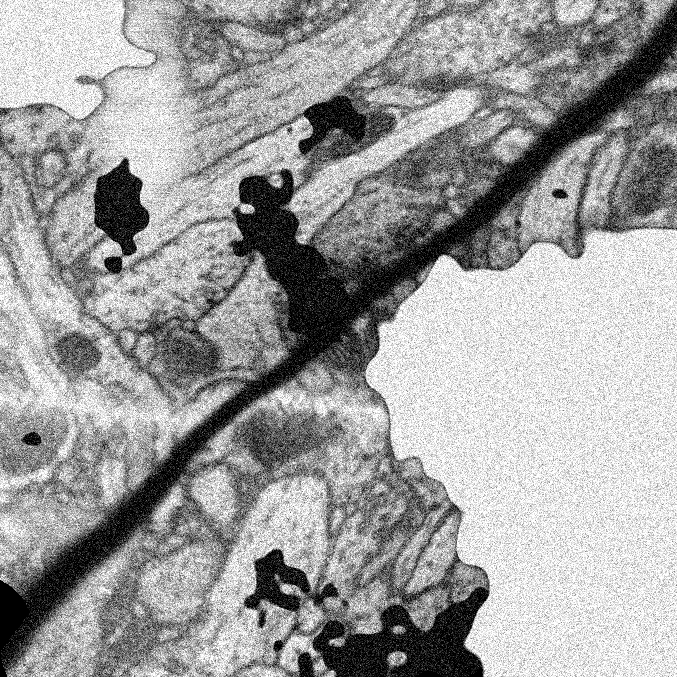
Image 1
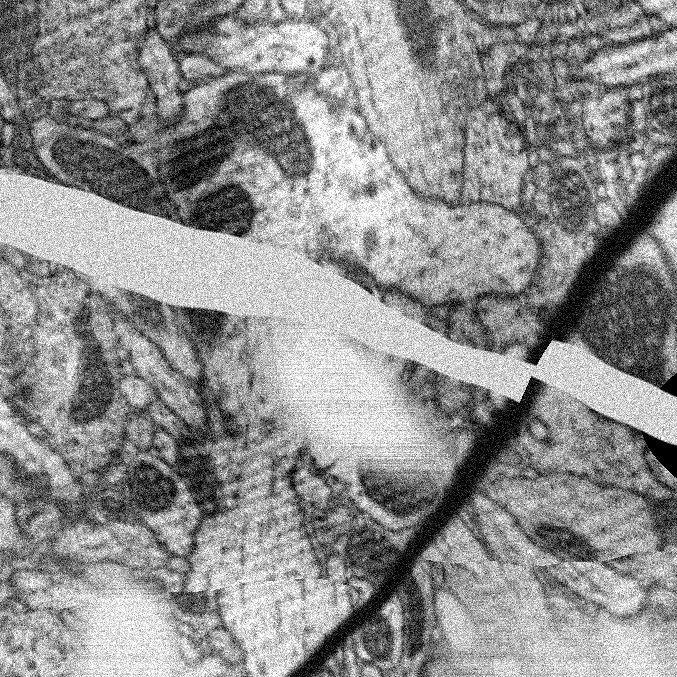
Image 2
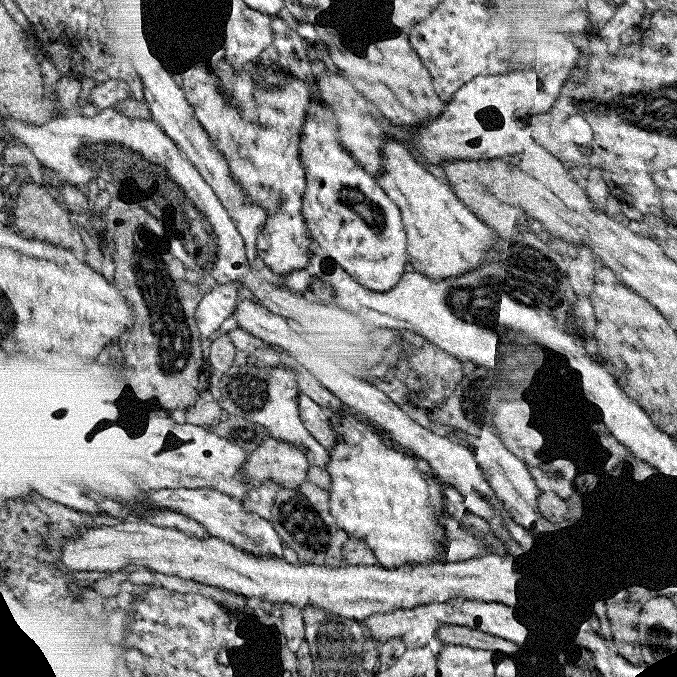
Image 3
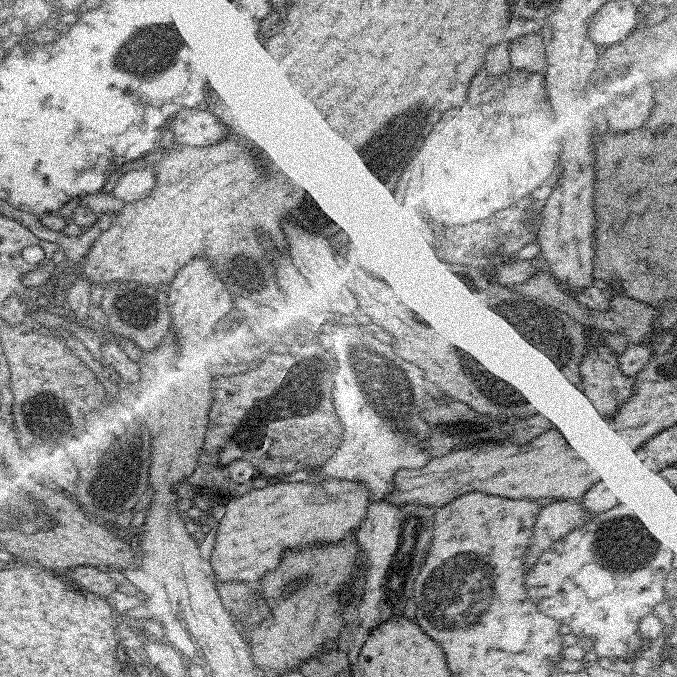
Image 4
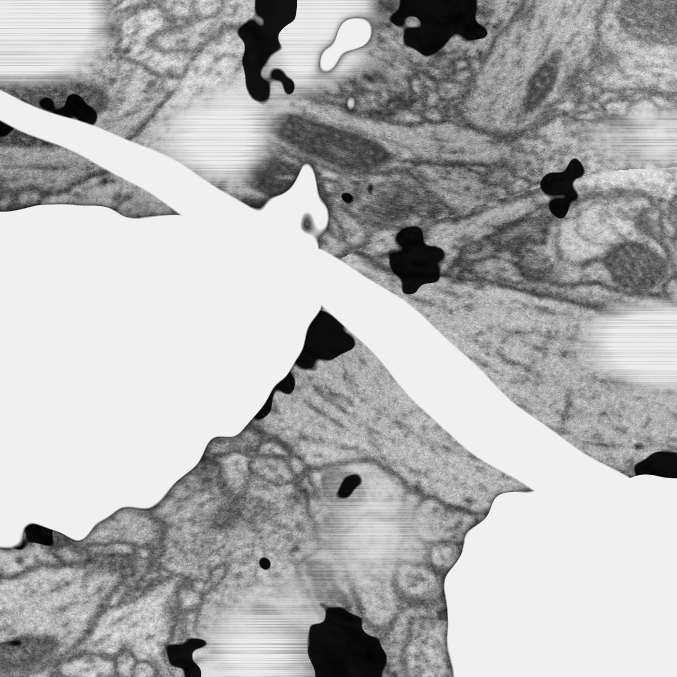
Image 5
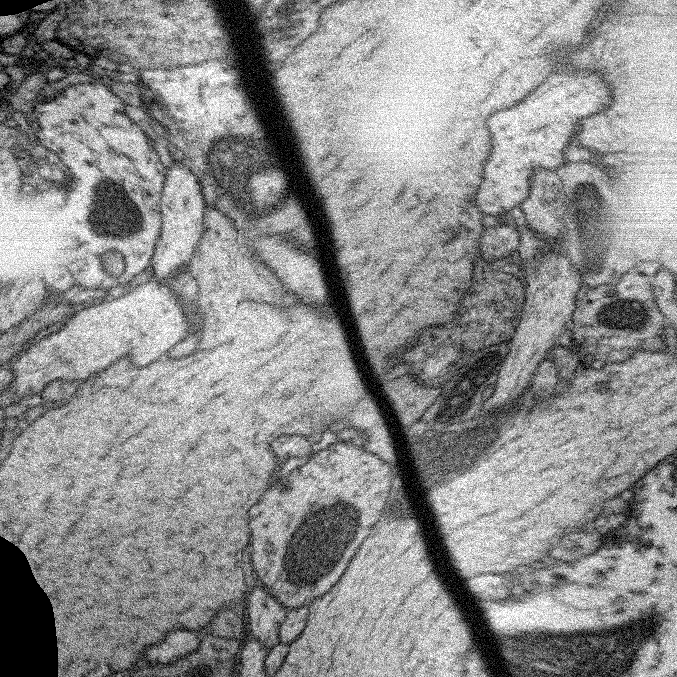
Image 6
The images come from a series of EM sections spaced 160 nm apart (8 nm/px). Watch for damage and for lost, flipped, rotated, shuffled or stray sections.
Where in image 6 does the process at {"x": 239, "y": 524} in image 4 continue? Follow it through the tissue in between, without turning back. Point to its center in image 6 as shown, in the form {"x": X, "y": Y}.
{"x": 530, "y": 134}

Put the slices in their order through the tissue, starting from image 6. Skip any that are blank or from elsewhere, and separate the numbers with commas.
6, 4, 1, 3, 2, 5

